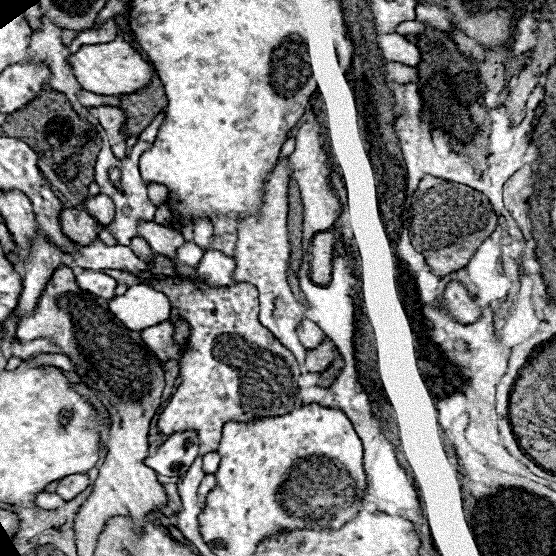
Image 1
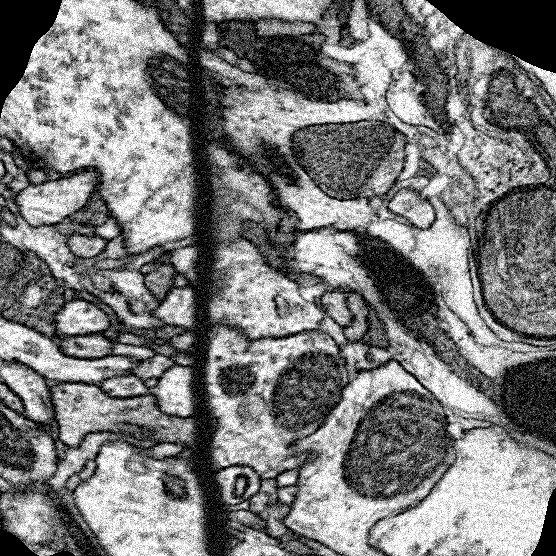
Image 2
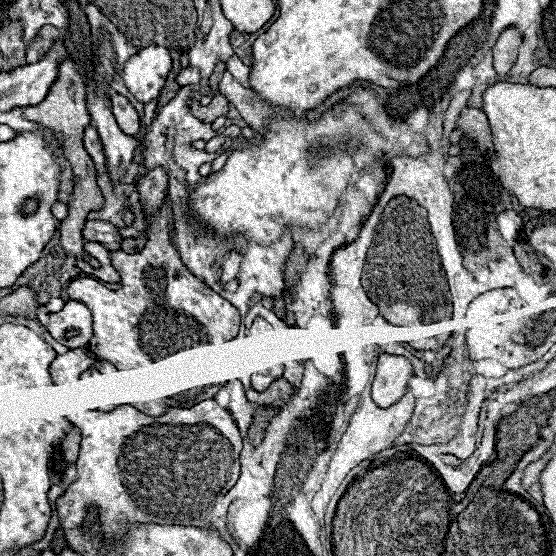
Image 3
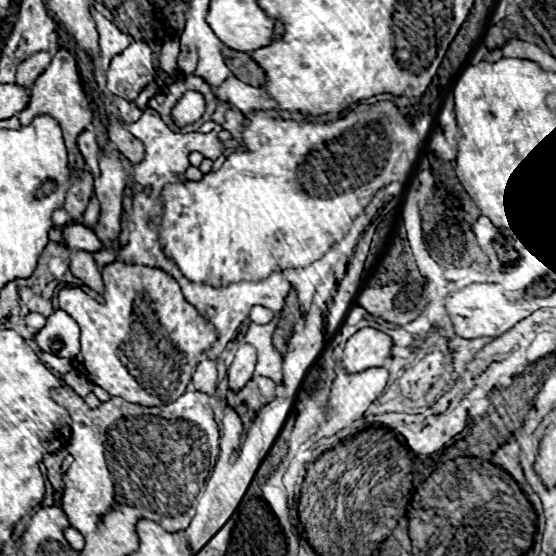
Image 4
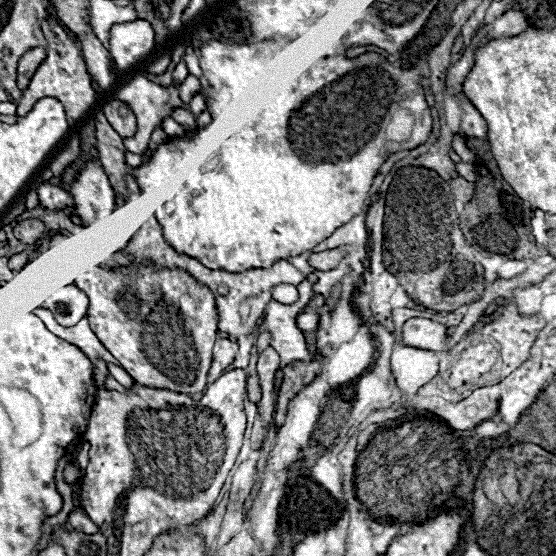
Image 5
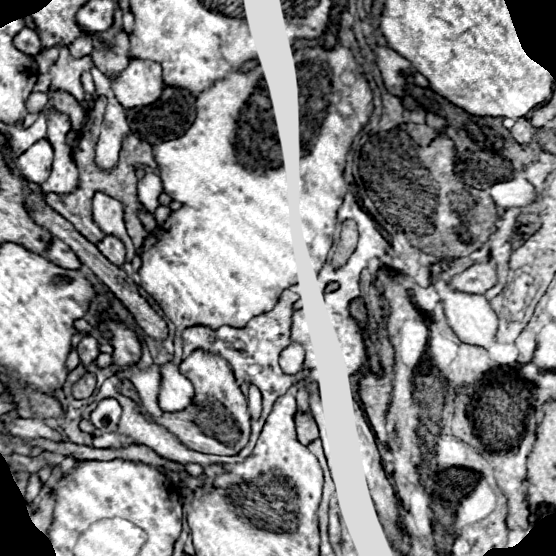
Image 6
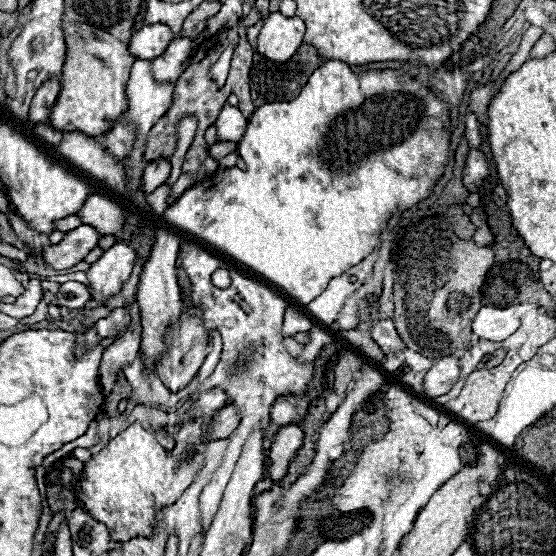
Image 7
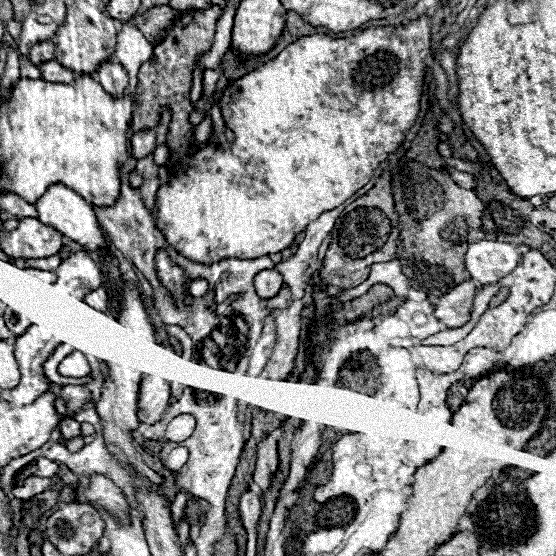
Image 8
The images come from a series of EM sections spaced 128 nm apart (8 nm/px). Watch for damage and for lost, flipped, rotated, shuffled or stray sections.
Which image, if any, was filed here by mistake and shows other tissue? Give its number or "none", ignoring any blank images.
none

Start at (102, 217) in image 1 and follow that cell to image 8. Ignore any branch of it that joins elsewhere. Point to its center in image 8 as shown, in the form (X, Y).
(124, 6)

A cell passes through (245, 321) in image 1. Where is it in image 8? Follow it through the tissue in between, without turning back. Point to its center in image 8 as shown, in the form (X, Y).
(155, 394)

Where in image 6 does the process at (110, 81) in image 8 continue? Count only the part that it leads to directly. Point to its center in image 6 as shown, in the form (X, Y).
(60, 253)

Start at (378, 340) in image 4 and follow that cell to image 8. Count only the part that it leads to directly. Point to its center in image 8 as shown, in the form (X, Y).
(455, 310)

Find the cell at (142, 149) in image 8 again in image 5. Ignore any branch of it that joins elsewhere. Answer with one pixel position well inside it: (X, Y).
(119, 115)

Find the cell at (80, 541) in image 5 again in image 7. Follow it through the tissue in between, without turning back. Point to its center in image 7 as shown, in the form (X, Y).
(90, 538)

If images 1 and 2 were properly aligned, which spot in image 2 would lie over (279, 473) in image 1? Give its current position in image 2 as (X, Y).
(353, 445)

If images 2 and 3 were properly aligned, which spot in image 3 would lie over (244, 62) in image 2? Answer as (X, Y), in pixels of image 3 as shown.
(461, 149)

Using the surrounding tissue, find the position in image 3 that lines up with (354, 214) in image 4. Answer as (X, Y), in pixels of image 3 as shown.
(353, 192)

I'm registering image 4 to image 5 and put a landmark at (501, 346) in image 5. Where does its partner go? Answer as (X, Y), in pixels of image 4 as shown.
(459, 360)

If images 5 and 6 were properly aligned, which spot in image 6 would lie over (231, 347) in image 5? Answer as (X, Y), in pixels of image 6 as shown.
(264, 384)

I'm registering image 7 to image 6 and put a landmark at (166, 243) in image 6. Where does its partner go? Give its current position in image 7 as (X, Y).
(209, 191)

